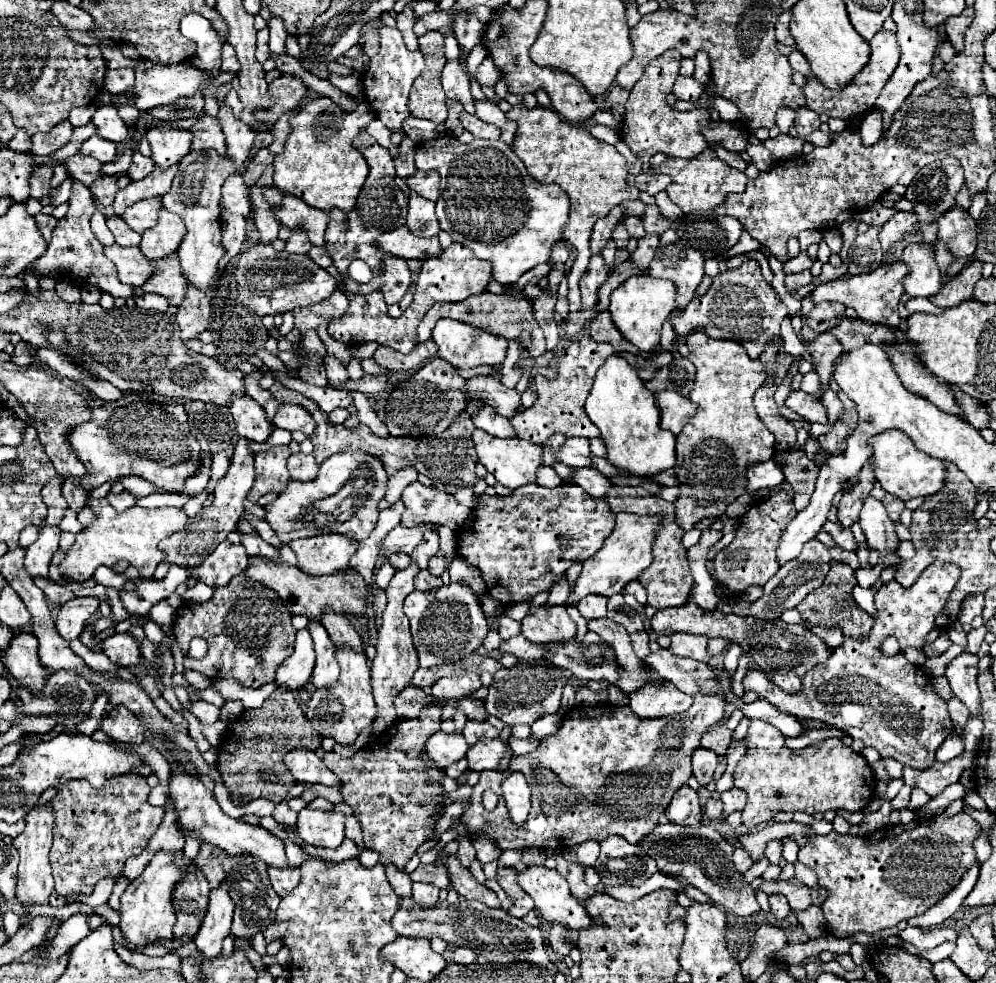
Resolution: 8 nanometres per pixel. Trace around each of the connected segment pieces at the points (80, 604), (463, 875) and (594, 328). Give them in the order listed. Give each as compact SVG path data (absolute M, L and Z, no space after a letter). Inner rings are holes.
M89 596L89 598L73 598L65 602L59 610L59 616L55 620L57 632L65 640L73 640L81 634L85 622L97 612L99 608L99 598Z
M455 854L451 856L443 856L441 858L441 864L447 868L449 872L449 880L451 880L451 886L453 890L467 898L467 900L479 900L483 904L487 904L489 908L499 908L499 898L495 896L495 892L487 890L483 884L479 884L471 872L457 860Z
M599 312L593 320L589 320L589 336L591 336L595 342L609 342L609 344L615 348L615 352L625 350L625 352L631 352L631 354L635 354L635 356L639 354L639 356L643 356L643 358L653 356L651 352L639 352L637 346L625 342L625 338L619 334L619 330L615 328L615 324L611 324L611 322L613 322L613 320L611 320L611 314L609 314L609 312Z

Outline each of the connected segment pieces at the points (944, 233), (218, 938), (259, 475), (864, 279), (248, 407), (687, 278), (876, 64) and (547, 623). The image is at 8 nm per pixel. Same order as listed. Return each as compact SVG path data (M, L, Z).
M955 206L947 214L943 214L939 220L939 234L937 240L943 240L951 252L953 258L971 258L977 250L977 228L975 220L969 216L967 210L961 206Z
M223 882L217 890L209 894L209 908L205 914L205 920L201 922L201 928L197 936L193 938L197 950L207 958L213 960L215 956L221 956L221 944L223 938L231 932L231 920L233 920L233 900L229 898L229 884Z
M275 446L267 452L255 454L255 484L249 490L247 500L257 502L263 494L279 494L289 482L287 458L291 456L289 446Z
M895 262L889 266L879 266L877 270L873 270L871 274L859 274L859 276L845 276L845 278L837 278L837 280L829 280L821 286L817 286L811 292L811 298L815 304L821 302L843 302L849 308L855 308L857 314L873 324L891 324L891 326L899 326L899 300L905 292L905 288L901 286L901 278L905 278L905 272L909 272L909 268L905 268L905 262Z
M235 396L229 410L235 420L239 436L253 442L265 442L271 436L273 426L269 424L265 410L249 396Z
M667 230L657 246L655 258L651 260L647 274L655 278L667 278L677 286L677 306L683 308L693 300L695 290L703 278L705 258L699 250L681 242L675 230Z
M881 30L873 36L873 40L869 40L869 46L871 46L871 56L869 56L869 62L865 64L865 68L841 90L829 90L825 88L813 74L805 76L807 84L803 86L803 96L805 96L805 106L817 114L827 114L831 118L841 118L841 120L849 120L857 114L865 114L869 110L873 110L873 104L879 96L879 92L883 90L885 82L891 78L891 74L895 72L897 64L899 64L899 56L901 56L901 50L899 50L899 44L897 44L897 38L893 32L887 32L887 30Z
M539 606L521 620L521 634L535 644L563 642L573 638L575 632L575 622L567 616L563 606Z

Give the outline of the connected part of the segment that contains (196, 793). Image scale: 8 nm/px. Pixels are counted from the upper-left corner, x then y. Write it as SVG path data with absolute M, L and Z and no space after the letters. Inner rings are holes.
M169 748L169 754L171 754L169 762L173 764L171 778L169 778L169 798L173 800L177 822L179 822L185 836L195 834L203 844L217 846L217 848L225 850L227 854L253 854L253 856L261 858L265 864L269 864L269 866L289 868L287 856L285 856L285 850L283 850L283 842L277 836L273 836L269 830L265 830L261 826L251 826L251 824L245 824L243 820L229 818L219 808L219 804L215 802L213 792L207 790L203 786L203 782L195 774L187 772L181 764L177 764L173 748Z

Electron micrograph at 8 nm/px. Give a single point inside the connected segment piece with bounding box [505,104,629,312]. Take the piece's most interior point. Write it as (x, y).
(594, 174)

